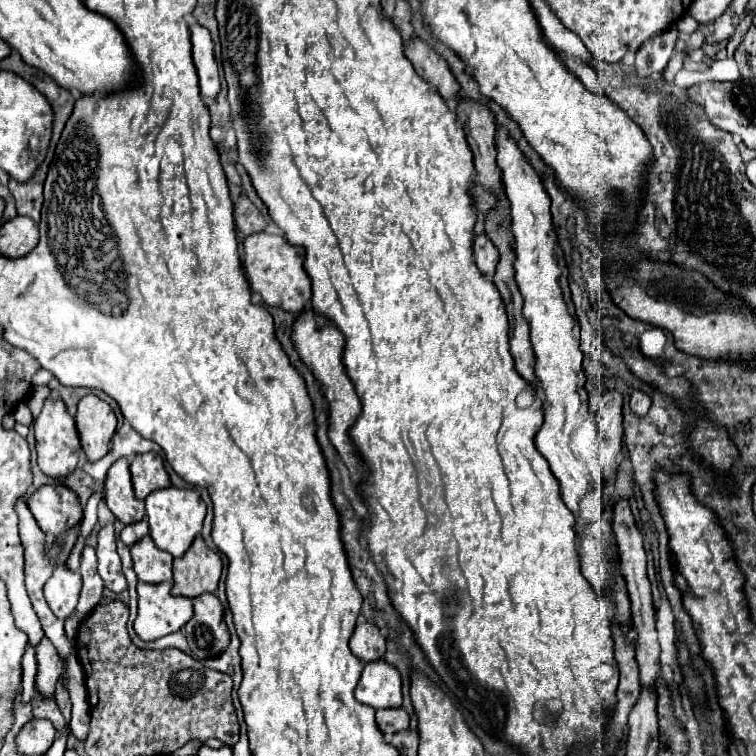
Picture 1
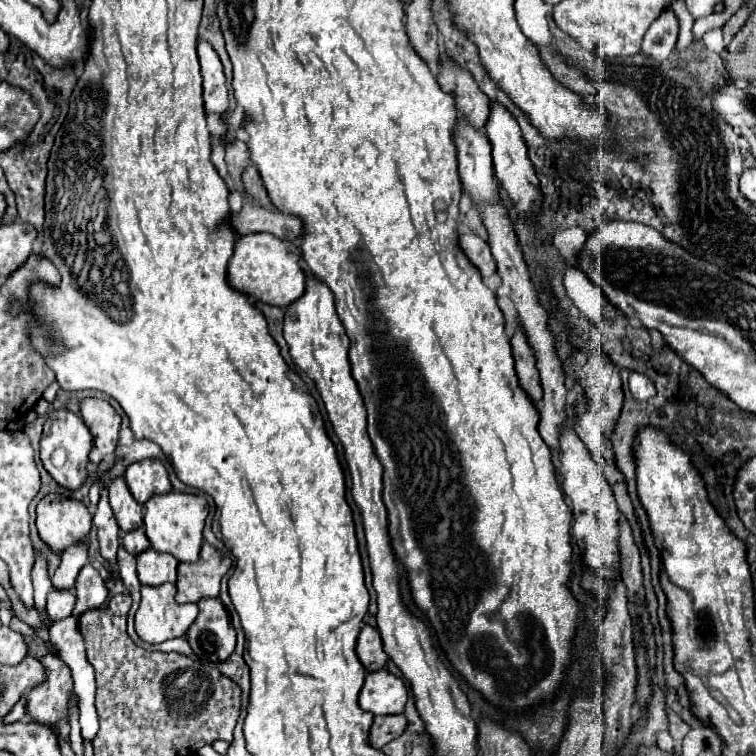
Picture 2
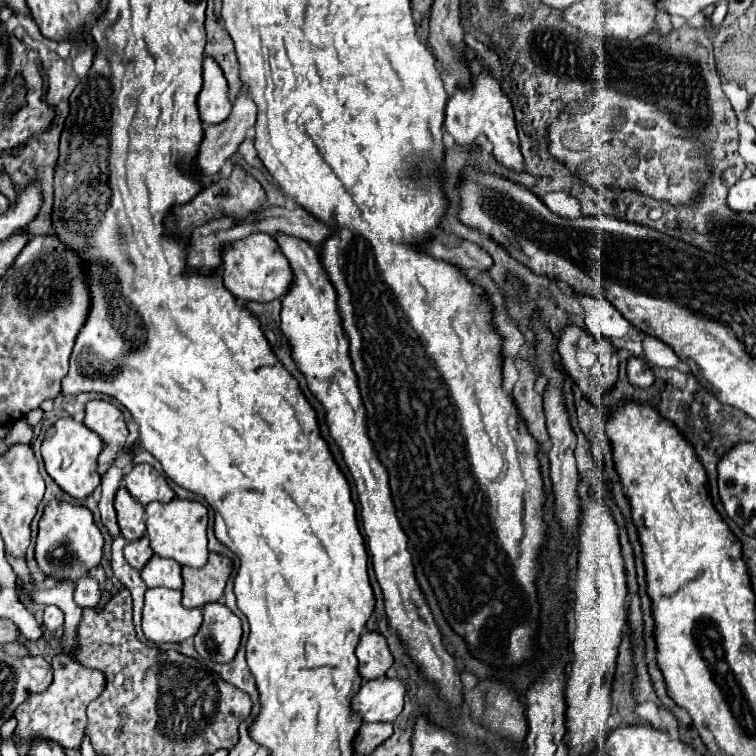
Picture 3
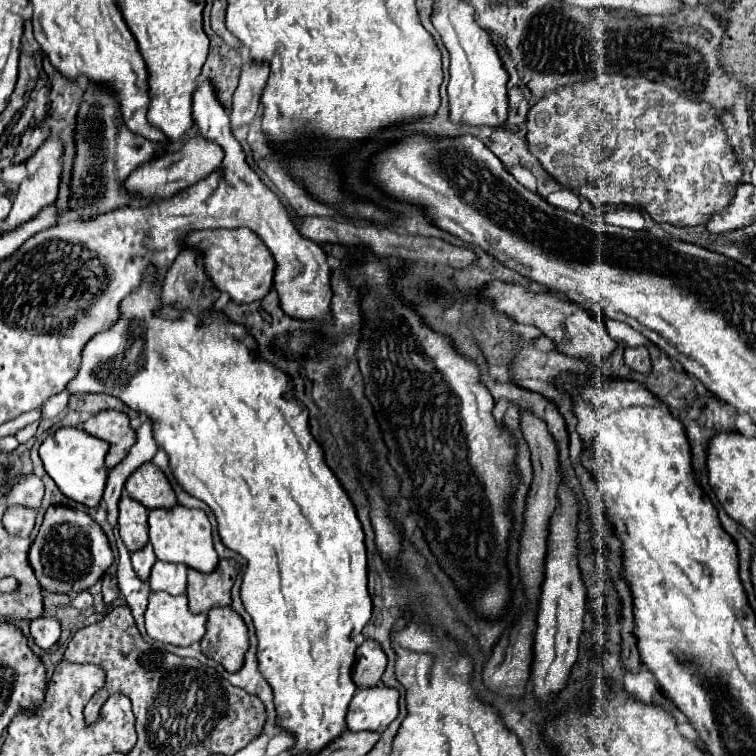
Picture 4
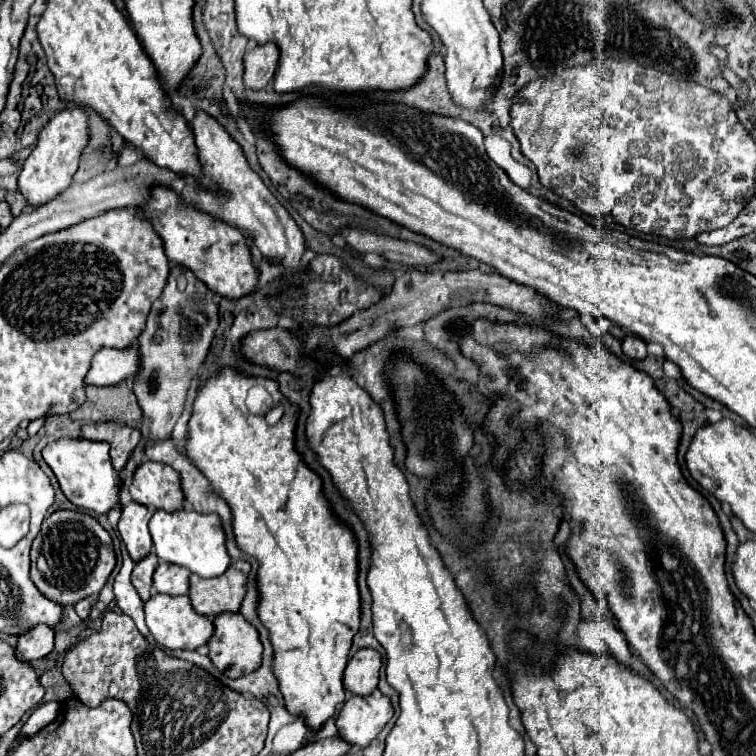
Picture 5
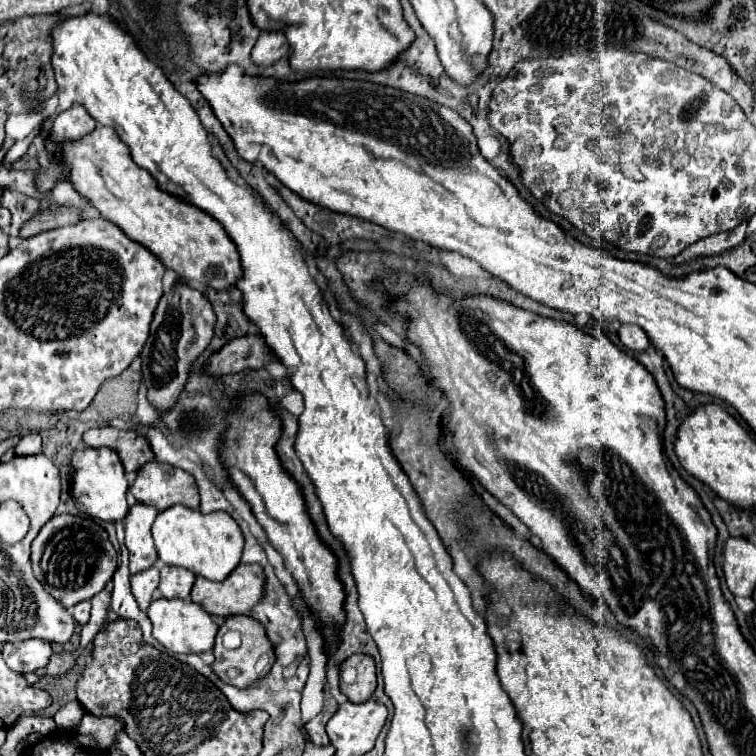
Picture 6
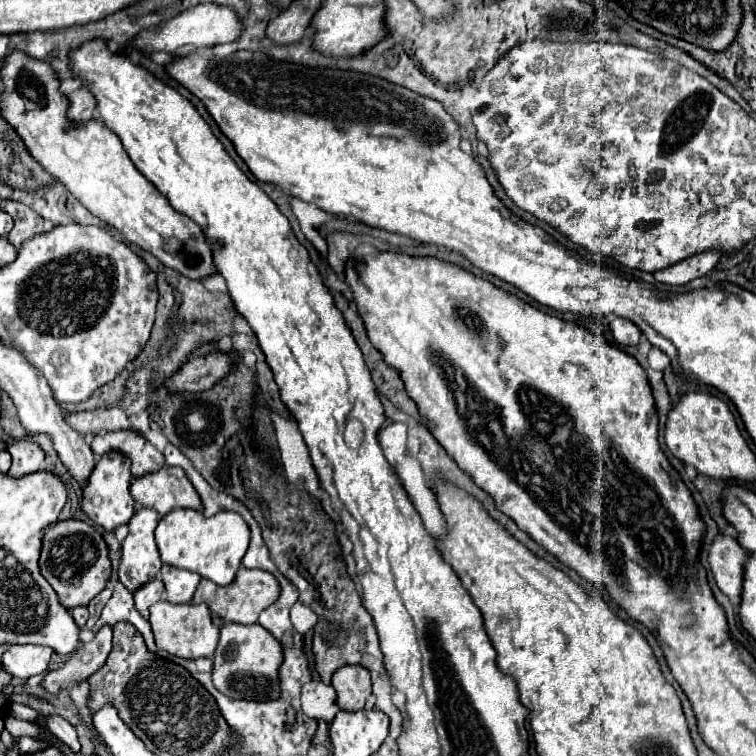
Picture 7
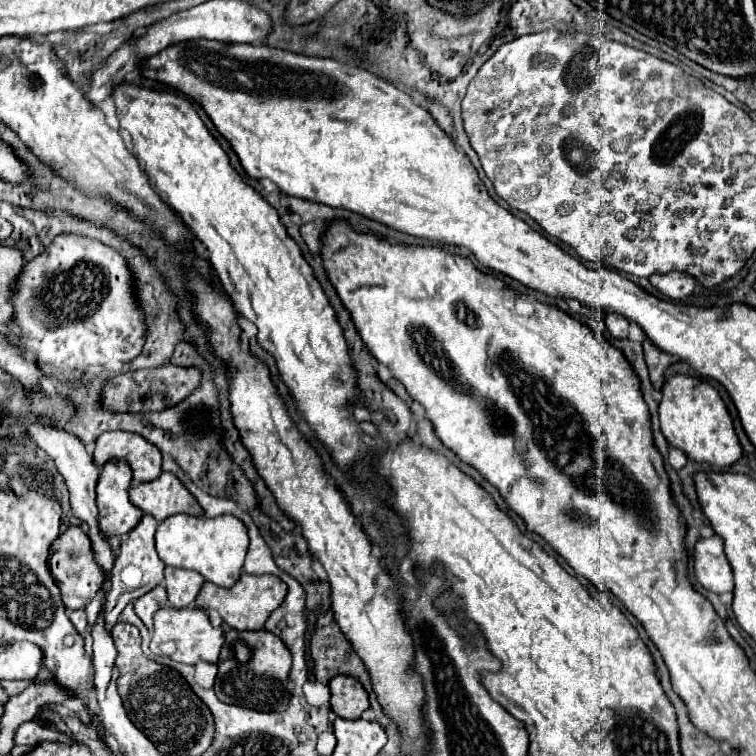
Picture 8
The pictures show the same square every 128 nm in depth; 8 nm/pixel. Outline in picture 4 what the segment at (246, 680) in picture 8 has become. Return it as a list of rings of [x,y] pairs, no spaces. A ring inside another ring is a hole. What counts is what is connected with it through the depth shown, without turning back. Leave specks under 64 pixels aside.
[[[230,606],[212,608],[200,646],[206,658],[220,662],[228,672],[236,672],[248,650],[248,628]]]

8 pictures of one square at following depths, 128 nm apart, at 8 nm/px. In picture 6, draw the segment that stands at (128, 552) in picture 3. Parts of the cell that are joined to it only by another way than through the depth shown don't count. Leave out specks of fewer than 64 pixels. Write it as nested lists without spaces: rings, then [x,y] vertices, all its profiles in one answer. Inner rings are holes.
[[[156,564],[154,568],[148,568],[146,572],[138,572],[130,578],[132,594],[136,596],[140,610],[146,610],[148,604],[152,602],[152,594],[158,588],[158,574],[160,574],[160,566]]]

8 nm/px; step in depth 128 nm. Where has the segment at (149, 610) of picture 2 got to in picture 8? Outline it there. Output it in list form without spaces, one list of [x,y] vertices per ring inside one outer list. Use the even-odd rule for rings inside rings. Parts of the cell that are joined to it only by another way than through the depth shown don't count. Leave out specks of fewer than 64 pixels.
[[[162,608],[154,614],[154,632],[150,650],[154,654],[168,656],[182,664],[198,664],[198,662],[218,662],[220,648],[224,644],[222,628],[214,628],[210,624],[208,614],[202,608]]]

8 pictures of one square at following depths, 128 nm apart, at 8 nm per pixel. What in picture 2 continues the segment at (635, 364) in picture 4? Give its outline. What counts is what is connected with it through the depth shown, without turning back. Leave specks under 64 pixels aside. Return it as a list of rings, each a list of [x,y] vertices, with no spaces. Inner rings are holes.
[[[630,374],[630,392],[638,402],[646,402],[650,398],[656,396],[656,388],[652,384],[650,378],[646,378],[644,374]]]

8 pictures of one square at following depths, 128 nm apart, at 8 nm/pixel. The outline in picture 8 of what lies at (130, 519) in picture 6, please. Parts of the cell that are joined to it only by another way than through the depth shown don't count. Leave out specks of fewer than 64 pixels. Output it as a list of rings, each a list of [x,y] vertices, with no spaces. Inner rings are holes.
[[[144,514],[140,518],[140,522],[134,526],[134,530],[130,530],[124,538],[122,538],[122,544],[120,544],[120,556],[116,558],[114,562],[114,568],[110,572],[110,582],[112,582],[112,588],[108,592],[108,598],[106,598],[106,606],[104,606],[104,624],[106,624],[106,630],[110,632],[112,626],[116,624],[118,620],[118,614],[124,610],[126,604],[134,602],[136,598],[144,596],[146,592],[150,592],[154,586],[162,584],[164,580],[164,562],[160,560],[160,556],[156,554],[156,548],[154,548],[154,532],[156,532],[156,526],[158,522],[154,520],[154,516],[148,516]],[[124,570],[134,570],[130,572],[132,576],[128,576],[128,572],[124,574]]]

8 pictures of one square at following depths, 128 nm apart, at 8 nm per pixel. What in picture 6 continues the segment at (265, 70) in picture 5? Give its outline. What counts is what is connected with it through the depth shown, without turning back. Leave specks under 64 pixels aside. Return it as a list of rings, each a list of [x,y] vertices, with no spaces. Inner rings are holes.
[[[262,32],[252,50],[252,62],[256,66],[272,66],[286,54],[288,42],[286,36],[282,36],[282,32]]]

